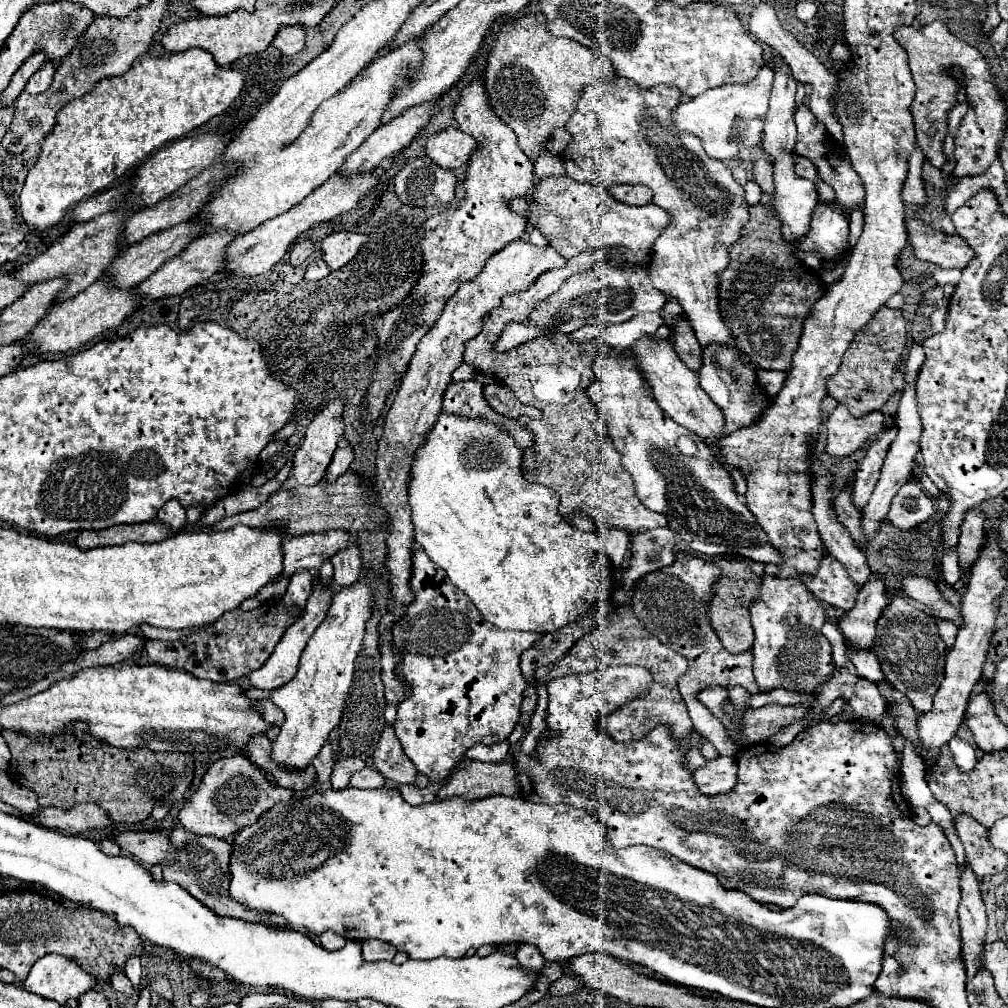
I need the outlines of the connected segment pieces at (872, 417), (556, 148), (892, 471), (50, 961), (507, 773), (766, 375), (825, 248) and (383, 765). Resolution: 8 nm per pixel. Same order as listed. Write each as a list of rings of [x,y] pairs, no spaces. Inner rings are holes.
[[[837,404],[837,408],[825,422],[825,430],[827,430],[825,444],[827,454],[849,456],[867,446],[881,432],[885,432],[887,424],[881,412],[871,412],[863,418],[853,418],[845,406]]]
[[[557,128],[557,130],[553,132],[553,140],[551,140],[551,146],[547,146],[547,148],[549,148],[549,152],[551,152],[551,154],[559,156],[559,154],[563,152],[563,148],[567,148],[569,140],[571,140],[569,132],[565,132],[565,128]]]
[[[905,384],[903,392],[901,392],[901,402],[899,402],[899,412],[897,412],[897,436],[893,440],[893,446],[889,446],[885,464],[881,468],[881,476],[879,482],[873,490],[873,496],[869,498],[869,504],[863,510],[863,530],[865,530],[865,540],[871,540],[873,532],[877,530],[879,522],[887,516],[889,512],[889,504],[895,498],[897,490],[909,482],[913,478],[913,464],[915,464],[915,456],[919,452],[919,438],[921,438],[921,416],[917,412],[917,394],[915,394],[915,384]]]
[[[45,954],[39,958],[23,982],[29,992],[59,1004],[65,1004],[69,998],[79,998],[99,984],[101,982],[85,972],[73,958],[61,954]]]
[[[459,758],[451,776],[437,792],[437,798],[461,796],[467,800],[477,800],[493,794],[519,796],[519,786],[513,776],[513,768],[507,762],[481,762]]]
[[[757,370],[757,380],[765,388],[765,392],[773,398],[779,394],[783,382],[785,382],[785,372],[769,372],[769,370]]]
[[[817,204],[809,224],[809,236],[805,236],[805,240],[795,240],[795,246],[805,252],[817,250],[823,260],[833,260],[847,248],[847,234],[849,222],[845,214],[835,206]]]
[[[385,724],[381,738],[377,742],[377,748],[371,758],[373,758],[375,768],[385,778],[391,778],[399,784],[415,784],[417,770],[413,768],[413,762],[405,756],[401,742],[397,740],[391,724]]]

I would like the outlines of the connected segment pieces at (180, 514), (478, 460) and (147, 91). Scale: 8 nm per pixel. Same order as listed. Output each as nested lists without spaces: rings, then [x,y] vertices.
[[[169,500],[159,512],[157,512],[157,520],[165,522],[171,530],[181,530],[185,524],[185,508],[179,504],[179,500]]]
[[[439,414],[411,466],[409,506],[421,548],[471,598],[481,616],[499,628],[555,632],[595,606],[605,612],[613,604],[607,580],[613,576],[613,562],[605,552],[605,542],[599,534],[581,532],[563,520],[557,510],[557,492],[523,478],[521,450],[493,422]]]
[[[189,48],[185,52],[163,54],[159,58],[145,56],[123,76],[101,80],[89,94],[71,100],[57,114],[57,122],[51,134],[45,138],[39,160],[29,170],[19,196],[25,224],[37,232],[47,232],[49,228],[55,228],[73,204],[95,192],[105,190],[127,170],[149,158],[153,150],[163,148],[167,142],[177,140],[193,128],[205,124],[213,116],[223,114],[229,104],[239,96],[241,88],[243,74],[239,70],[217,66],[213,54],[203,48]]]

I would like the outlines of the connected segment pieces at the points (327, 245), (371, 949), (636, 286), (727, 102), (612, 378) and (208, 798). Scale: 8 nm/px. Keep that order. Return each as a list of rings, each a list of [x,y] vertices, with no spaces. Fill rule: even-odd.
[[[349,230],[333,232],[321,242],[323,260],[331,270],[339,270],[347,262],[351,262],[353,256],[357,256],[357,252],[365,246],[365,240],[369,238],[359,232],[349,232]]]
[[[365,940],[363,942],[363,956],[367,956],[367,960],[393,960],[393,956],[397,954],[397,950],[385,942],[379,940]]]
[[[599,260],[593,270],[579,272],[571,276],[559,292],[549,296],[549,300],[537,304],[531,312],[527,324],[507,324],[501,340],[497,342],[497,352],[507,352],[525,340],[533,340],[543,334],[545,328],[555,326],[559,332],[573,332],[585,324],[621,324],[641,312],[657,312],[665,306],[665,294],[657,292],[649,280],[647,268],[613,268],[609,262]]]
[[[765,66],[749,84],[725,84],[719,88],[711,88],[687,102],[681,102],[679,108],[671,112],[673,126],[681,132],[697,136],[707,156],[713,160],[731,160],[737,158],[737,154],[743,150],[757,150],[761,148],[761,132],[769,108],[771,82],[773,72],[769,66]]]
[[[631,350],[621,352],[623,360],[611,358],[609,354],[603,354],[595,360],[595,382],[589,388],[589,396],[597,404],[597,412],[601,420],[605,422],[609,436],[613,440],[615,450],[621,454],[621,464],[627,468],[635,482],[635,494],[643,506],[647,506],[653,512],[661,512],[669,520],[669,528],[673,528],[681,540],[685,540],[695,552],[701,552],[705,556],[741,556],[745,560],[755,560],[761,564],[781,564],[781,552],[773,548],[773,544],[767,544],[763,528],[755,522],[757,518],[749,512],[749,508],[741,502],[733,488],[733,480],[729,472],[725,470],[723,464],[715,460],[715,454],[711,448],[693,432],[687,428],[681,428],[677,422],[669,420],[665,412],[657,406],[651,394],[645,390],[645,380],[637,368],[637,362],[631,354]],[[679,436],[689,436],[699,452],[697,456],[683,456],[677,448],[677,438]]]
[[[235,754],[231,758],[221,758],[209,766],[201,786],[181,808],[179,822],[191,832],[227,838],[233,836],[239,828],[253,824],[265,810],[269,810],[277,802],[287,802],[291,796],[293,790],[273,786],[249,758]]]

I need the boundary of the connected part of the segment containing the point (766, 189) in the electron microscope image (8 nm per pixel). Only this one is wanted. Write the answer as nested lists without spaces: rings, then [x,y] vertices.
[[[761,158],[761,160],[757,160],[753,164],[751,176],[761,186],[763,194],[767,194],[769,198],[773,198],[773,164],[769,164],[767,158]]]

